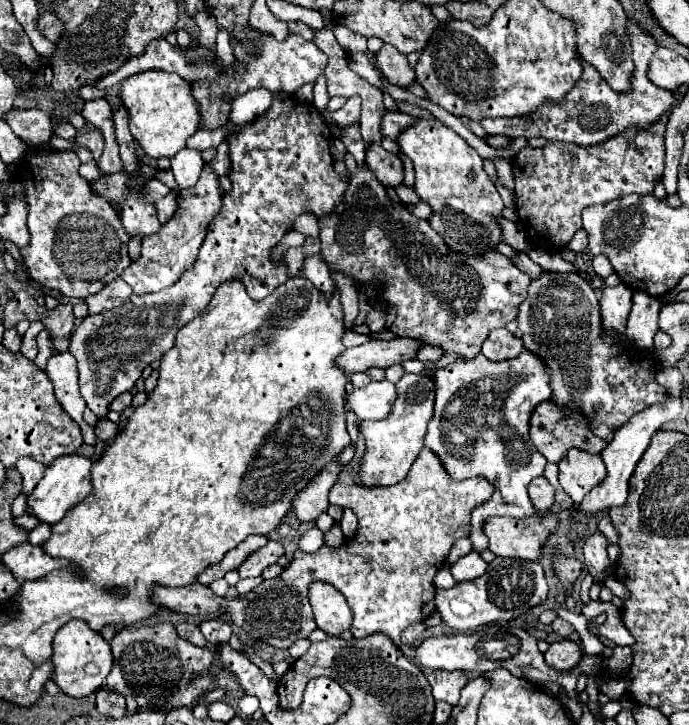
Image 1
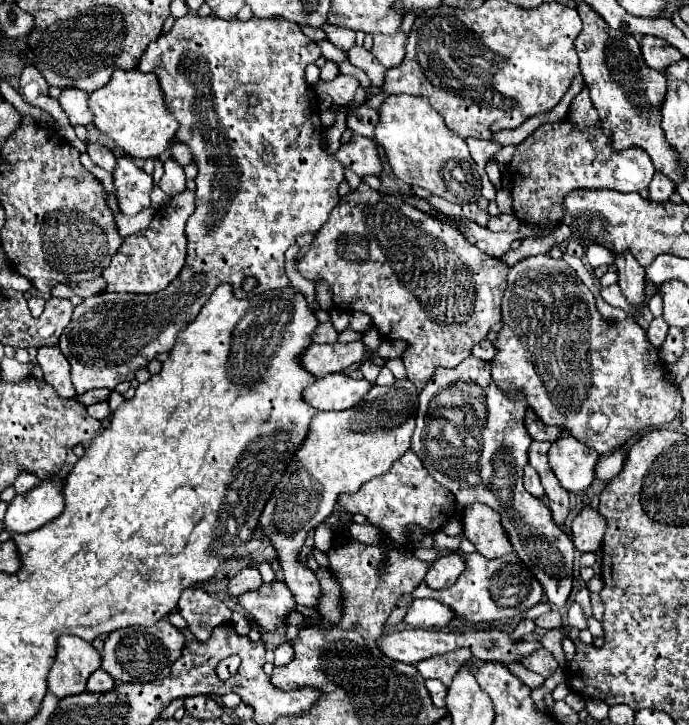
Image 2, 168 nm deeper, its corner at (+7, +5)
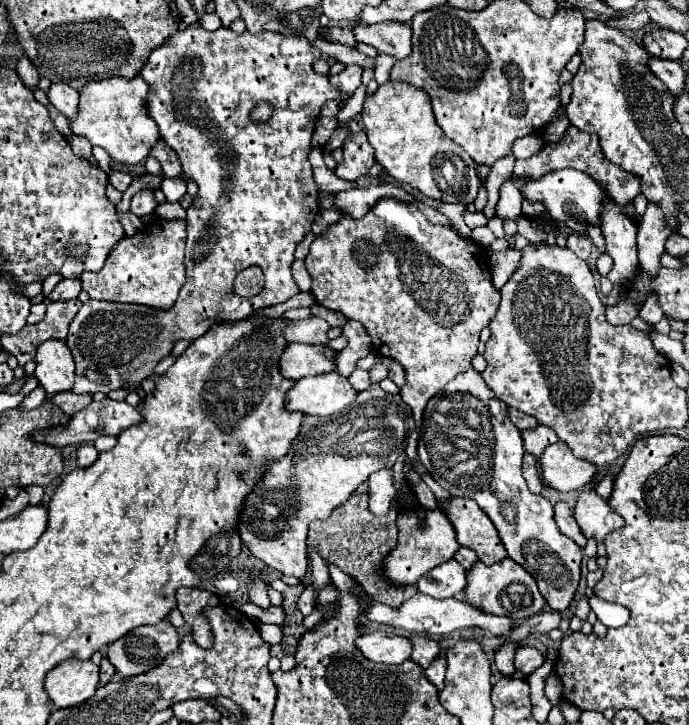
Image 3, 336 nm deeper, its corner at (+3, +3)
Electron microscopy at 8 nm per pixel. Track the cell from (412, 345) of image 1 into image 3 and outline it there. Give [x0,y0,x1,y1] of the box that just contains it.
[281,343,337,379]

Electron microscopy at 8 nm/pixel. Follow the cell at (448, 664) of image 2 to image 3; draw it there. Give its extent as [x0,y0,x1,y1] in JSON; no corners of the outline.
[409,635,445,669]

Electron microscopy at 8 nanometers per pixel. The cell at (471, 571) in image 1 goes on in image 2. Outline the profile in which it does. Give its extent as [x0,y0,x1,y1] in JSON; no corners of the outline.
[425,555,465,591]

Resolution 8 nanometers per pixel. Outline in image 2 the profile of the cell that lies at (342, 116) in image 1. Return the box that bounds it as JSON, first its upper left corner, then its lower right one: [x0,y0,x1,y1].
[315,73,359,105]

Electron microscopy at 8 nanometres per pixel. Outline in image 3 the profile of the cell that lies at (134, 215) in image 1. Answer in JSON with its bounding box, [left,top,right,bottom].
[131,189,157,217]

